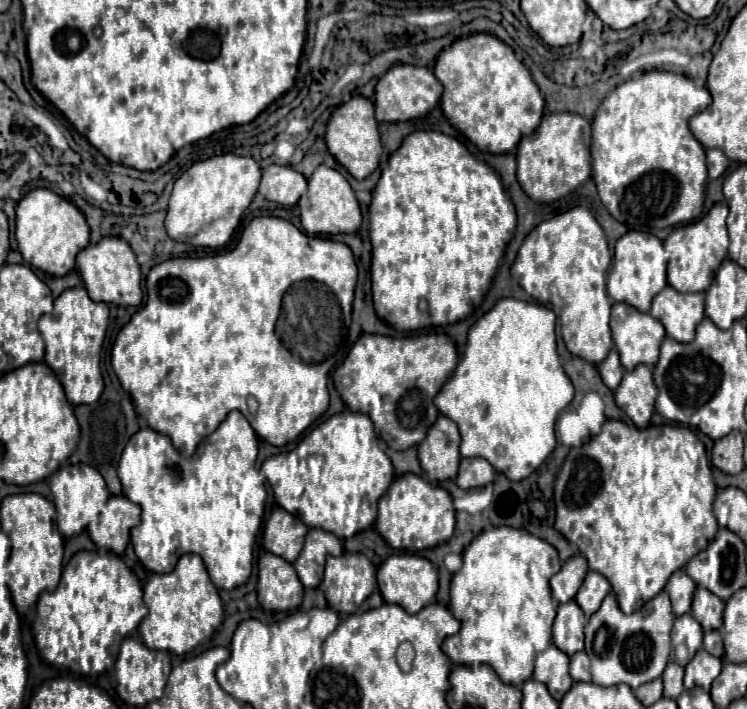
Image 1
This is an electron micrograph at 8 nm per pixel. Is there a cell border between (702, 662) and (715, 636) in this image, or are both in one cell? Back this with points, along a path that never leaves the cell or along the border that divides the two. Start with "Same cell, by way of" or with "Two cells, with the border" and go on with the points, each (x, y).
Two cells, with the border (703, 648), (706, 649), (709, 653), (711, 653), (711, 655), (723, 659)

